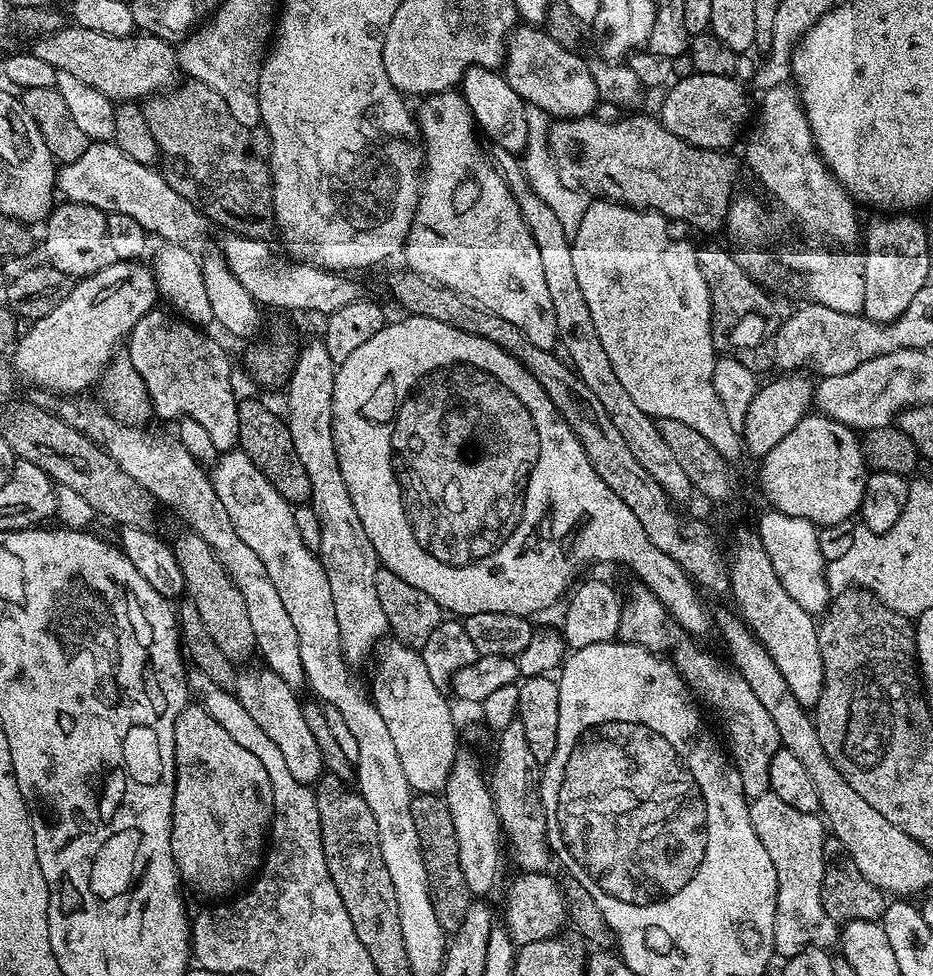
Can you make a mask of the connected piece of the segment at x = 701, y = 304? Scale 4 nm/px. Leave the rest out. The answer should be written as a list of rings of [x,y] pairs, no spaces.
[[[596,198],[589,203],[588,209],[582,217],[581,226],[571,236],[572,257],[574,258],[574,271],[578,277],[578,287],[586,298],[586,306],[590,306],[590,315],[594,317],[594,330],[598,330],[598,338],[602,341],[602,347],[606,350],[606,358],[610,358],[610,366],[614,366],[614,374],[618,374],[618,382],[622,382],[626,394],[648,416],[663,422],[673,420],[682,422],[682,426],[690,426],[690,430],[698,430],[718,454],[729,462],[735,462],[742,456],[741,433],[730,426],[729,418],[725,415],[725,409],[719,402],[717,391],[714,390],[714,368],[718,359],[716,345],[712,342],[712,303],[710,294],[706,290],[706,278],[702,278],[702,270],[698,270],[698,258],[696,248],[688,245],[684,240],[675,240],[668,233],[669,221],[658,212],[649,212],[642,208],[629,208],[627,204],[618,204],[615,200]]]

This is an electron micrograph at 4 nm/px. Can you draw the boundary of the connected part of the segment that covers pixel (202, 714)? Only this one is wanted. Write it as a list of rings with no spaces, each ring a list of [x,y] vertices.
[[[198,702],[189,703],[182,714],[178,714],[174,726],[174,758],[176,777],[170,850],[176,872],[187,891],[189,888],[200,896],[209,896],[212,902],[231,897],[239,893],[262,867],[266,837],[272,826],[274,794],[270,790],[270,778],[266,778],[262,762],[258,762],[250,750],[238,746],[238,742],[234,742],[234,738],[230,738],[230,734],[226,734],[226,730],[222,730],[222,726],[218,726],[218,722],[214,722],[214,718],[210,718],[208,711]]]

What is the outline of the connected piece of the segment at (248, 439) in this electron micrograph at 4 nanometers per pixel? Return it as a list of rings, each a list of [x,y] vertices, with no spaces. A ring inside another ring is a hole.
[[[241,399],[237,403],[238,410],[238,441],[239,451],[244,452],[262,470],[266,482],[286,498],[290,505],[307,504],[311,501],[310,477],[298,458],[298,450],[294,450],[294,438],[290,438],[290,430],[283,419],[280,420],[260,400]]]

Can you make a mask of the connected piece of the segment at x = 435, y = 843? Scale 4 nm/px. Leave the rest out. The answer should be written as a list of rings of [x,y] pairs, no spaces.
[[[422,792],[413,795],[410,814],[414,814],[414,830],[418,830],[418,842],[422,850],[422,862],[426,866],[428,879],[428,897],[434,906],[438,926],[446,934],[455,934],[466,918],[466,910],[474,899],[462,878],[462,866],[458,866],[458,838],[454,838],[454,821],[446,806],[443,795],[434,792]]]

